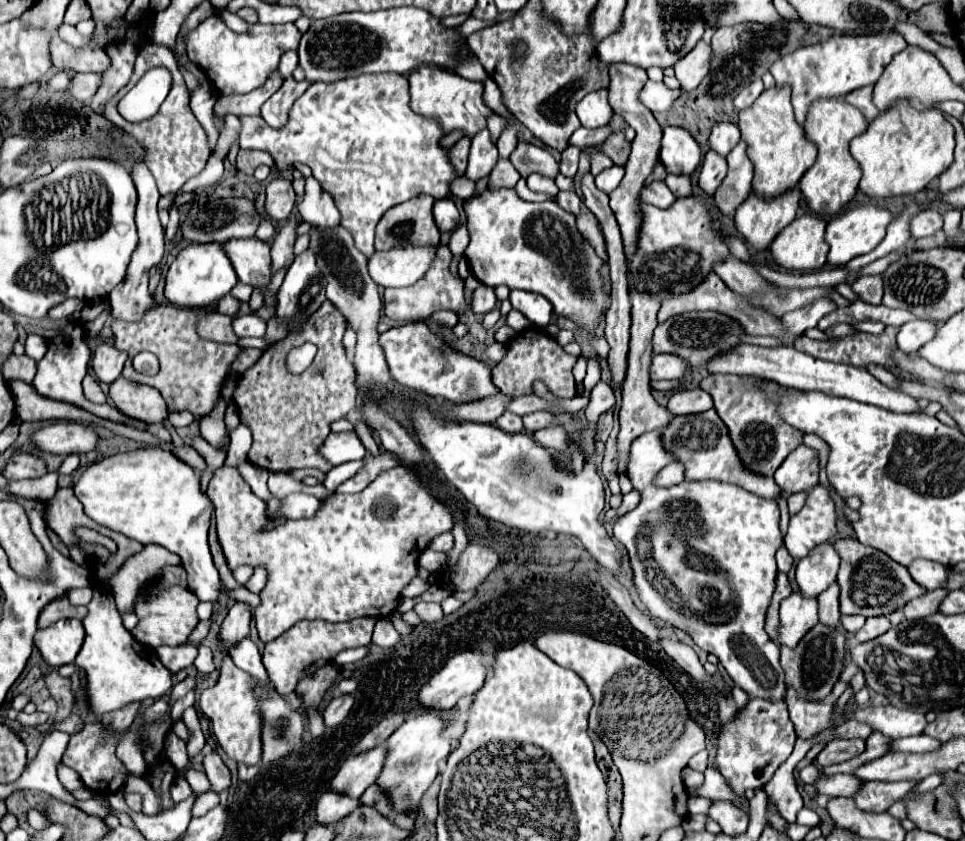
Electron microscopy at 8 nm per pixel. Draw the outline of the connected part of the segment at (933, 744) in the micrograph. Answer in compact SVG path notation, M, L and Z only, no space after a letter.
M914 735L914 737L904 737L896 739L890 743L890 753L892 751L908 751L908 753L928 753L940 747L940 741L928 737L928 735Z

